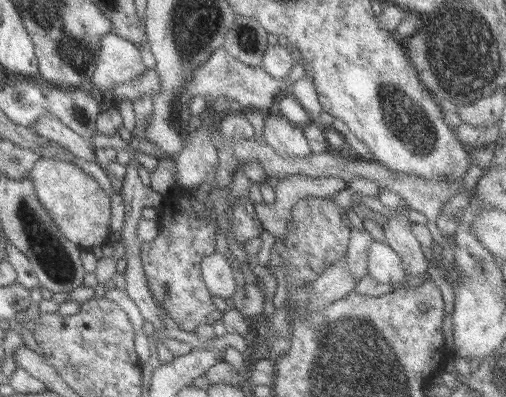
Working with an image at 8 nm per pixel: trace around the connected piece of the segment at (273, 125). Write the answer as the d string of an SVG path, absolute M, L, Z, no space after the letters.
M279 114L264 115L261 140L282 158L304 158L311 154L301 127L292 125Z

